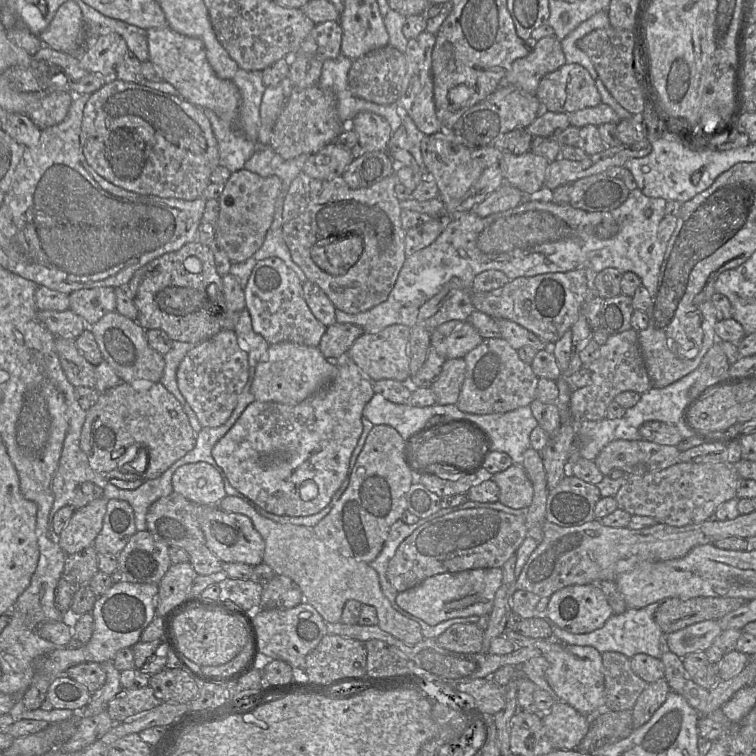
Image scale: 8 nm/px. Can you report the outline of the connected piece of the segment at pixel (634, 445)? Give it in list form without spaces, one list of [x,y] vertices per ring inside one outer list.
[[[614,440],[608,443],[594,460],[604,476],[614,469],[623,470],[627,475],[645,475],[657,472],[680,462],[680,451],[676,446],[660,445],[646,440]]]

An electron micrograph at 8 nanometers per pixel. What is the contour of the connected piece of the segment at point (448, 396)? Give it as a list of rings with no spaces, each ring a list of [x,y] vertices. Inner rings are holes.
[[[464,358],[446,359],[442,370],[430,385],[436,403],[440,405],[456,404],[466,371]]]

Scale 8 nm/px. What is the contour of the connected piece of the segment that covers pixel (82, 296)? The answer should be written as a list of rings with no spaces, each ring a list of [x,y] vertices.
[[[112,287],[80,289],[72,292],[69,299],[70,309],[89,326],[117,308],[115,288]]]

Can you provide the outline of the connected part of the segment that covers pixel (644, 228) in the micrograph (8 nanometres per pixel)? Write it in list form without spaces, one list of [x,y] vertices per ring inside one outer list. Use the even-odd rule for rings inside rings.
[[[636,188],[630,191],[626,201],[618,208],[605,212],[588,212],[570,205],[558,205],[551,201],[551,191],[543,193],[543,197],[529,195],[518,206],[484,218],[477,216],[474,212],[453,216],[445,230],[431,245],[406,258],[395,285],[384,302],[356,314],[336,309],[337,323],[357,325],[364,333],[376,333],[394,324],[402,324],[411,328],[417,323],[420,307],[453,277],[461,279],[465,289],[457,289],[441,308],[425,321],[424,327],[435,329],[449,320],[466,321],[468,316],[476,310],[470,299],[473,279],[479,273],[491,269],[502,271],[512,280],[538,274],[567,272],[578,268],[584,268],[592,273],[598,273],[605,268],[616,268],[622,273],[637,274],[650,295],[654,294],[667,245],[658,237],[658,225],[665,216],[667,203],[665,199],[645,196]],[[646,209],[652,210],[650,217],[645,215]]]

